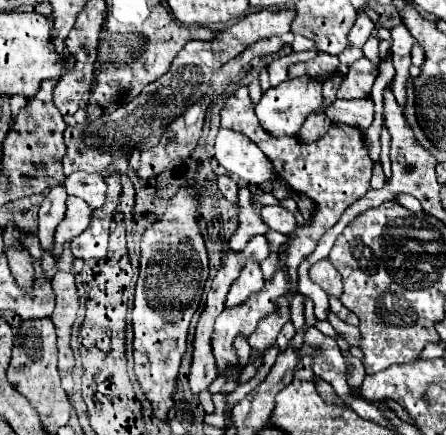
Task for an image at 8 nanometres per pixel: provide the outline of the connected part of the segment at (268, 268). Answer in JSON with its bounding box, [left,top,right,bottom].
[260,253,278,281]

